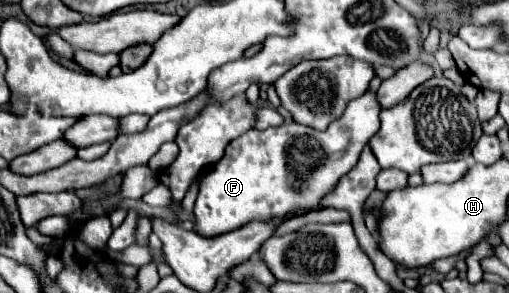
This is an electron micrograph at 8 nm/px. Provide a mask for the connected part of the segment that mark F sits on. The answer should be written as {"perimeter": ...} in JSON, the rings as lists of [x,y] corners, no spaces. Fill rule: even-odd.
{"perimeter":[[[366,91],[348,103],[344,115],[332,121],[326,131],[316,131],[298,123],[284,123],[280,127],[270,127],[266,131],[246,131],[242,137],[230,141],[224,157],[214,165],[212,171],[202,175],[200,193],[194,205],[196,231],[204,237],[222,235],[234,231],[254,219],[266,221],[276,215],[286,215],[298,207],[314,207],[318,201],[334,189],[342,175],[346,175],[358,161],[364,145],[380,127],[380,111],[376,91]],[[310,135],[324,149],[326,159],[306,175],[296,177],[294,169],[288,165],[288,149],[294,139]]]}

